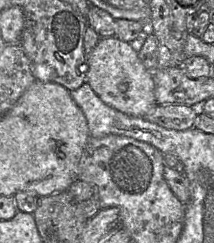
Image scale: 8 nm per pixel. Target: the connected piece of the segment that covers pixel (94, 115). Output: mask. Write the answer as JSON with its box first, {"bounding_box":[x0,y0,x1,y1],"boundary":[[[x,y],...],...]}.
{"bounding_box":[70,82,188,147],"boundary":[[[84,82],[79,88],[70,91],[70,94],[85,115],[91,137],[100,138],[116,134],[153,145],[154,137],[143,136],[143,129],[146,128],[153,131],[153,133],[160,134],[161,137],[164,136],[163,139],[177,142],[178,147],[188,147],[188,143],[185,142],[186,139],[173,138],[159,129],[176,132],[177,130],[165,128],[143,117],[127,115],[105,104],[93,91],[88,82]]]}

